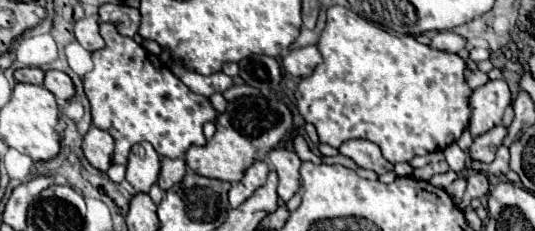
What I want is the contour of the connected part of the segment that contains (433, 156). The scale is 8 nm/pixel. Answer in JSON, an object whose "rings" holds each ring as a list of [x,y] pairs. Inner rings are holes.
{"rings":[[[435,151],[432,153],[428,153],[424,156],[414,157],[409,163],[414,169],[416,169],[418,167],[425,166],[426,164],[434,160],[438,160],[438,158],[439,159],[443,158],[443,160],[445,159],[442,151]]]}

